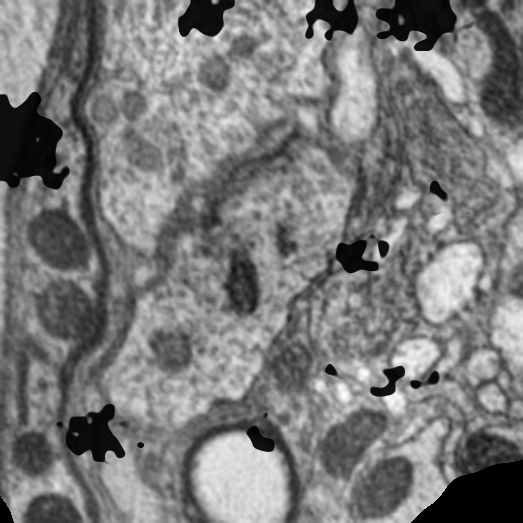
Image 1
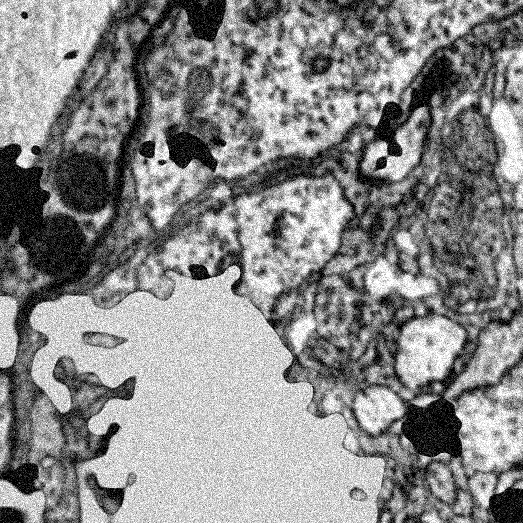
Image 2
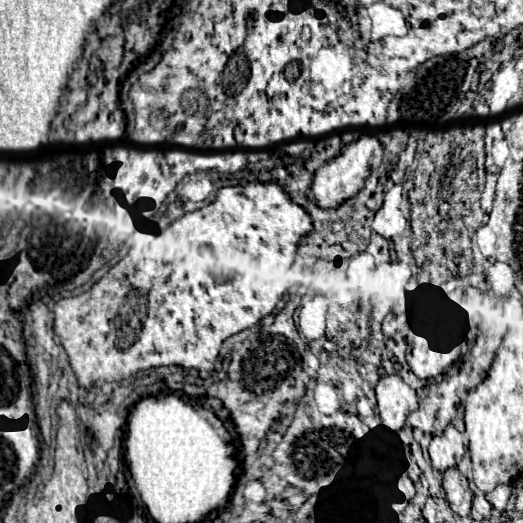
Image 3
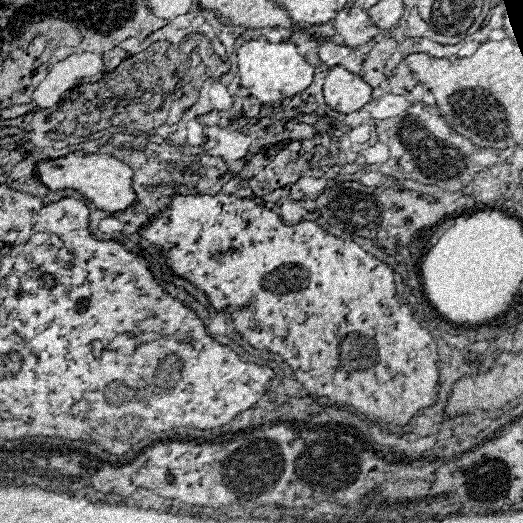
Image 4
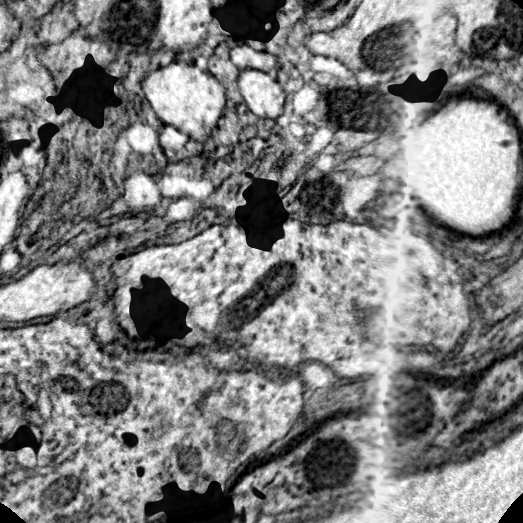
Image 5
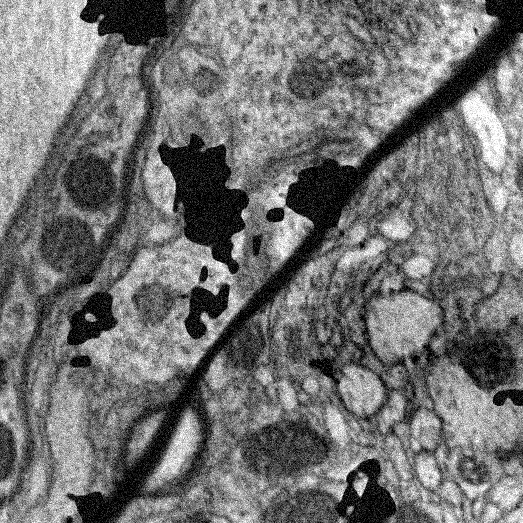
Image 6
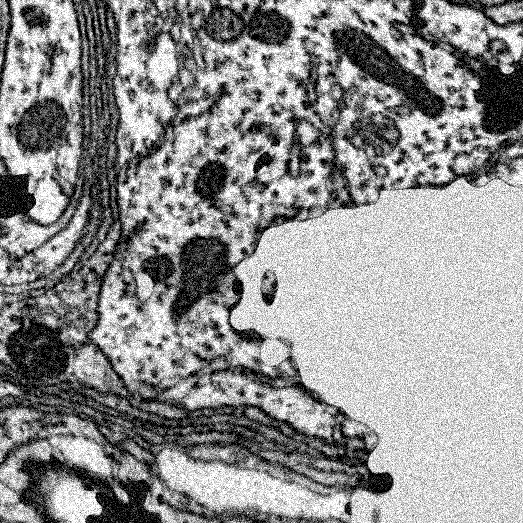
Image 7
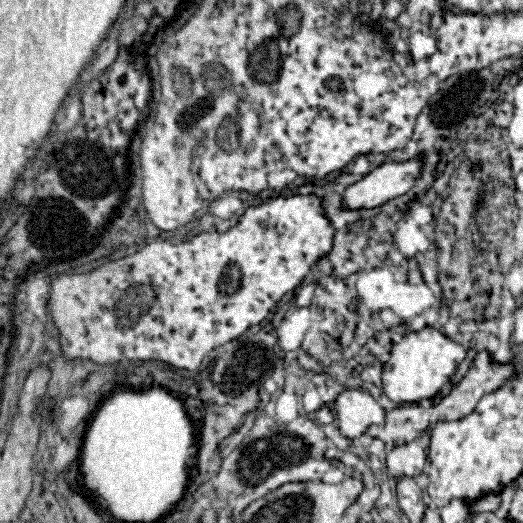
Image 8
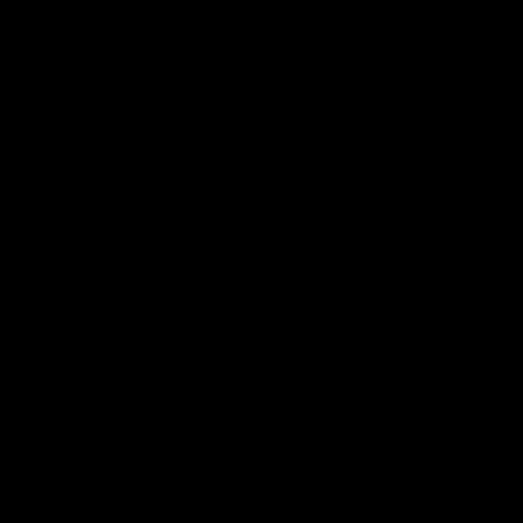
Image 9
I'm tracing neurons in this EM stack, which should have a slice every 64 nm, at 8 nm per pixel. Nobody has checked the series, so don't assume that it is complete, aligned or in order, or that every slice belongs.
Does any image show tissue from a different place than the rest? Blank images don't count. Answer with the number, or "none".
7

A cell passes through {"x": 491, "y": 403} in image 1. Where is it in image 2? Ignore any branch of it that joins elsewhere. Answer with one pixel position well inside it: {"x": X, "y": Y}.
{"x": 439, "y": 478}

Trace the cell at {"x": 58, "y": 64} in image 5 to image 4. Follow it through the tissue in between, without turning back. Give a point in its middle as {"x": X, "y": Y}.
{"x": 235, "y": 3}

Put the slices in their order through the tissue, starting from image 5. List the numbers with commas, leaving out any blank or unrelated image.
5, 6, 1, 4, 2, 8, 3

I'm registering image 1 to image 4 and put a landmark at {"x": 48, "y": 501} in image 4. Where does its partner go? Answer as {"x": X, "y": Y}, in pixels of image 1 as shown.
{"x": 49, "y": 28}

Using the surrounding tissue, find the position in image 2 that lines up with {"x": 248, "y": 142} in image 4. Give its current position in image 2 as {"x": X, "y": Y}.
{"x": 372, "y": 293}

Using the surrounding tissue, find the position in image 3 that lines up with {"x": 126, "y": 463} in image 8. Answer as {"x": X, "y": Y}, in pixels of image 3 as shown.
{"x": 163, "y": 467}

